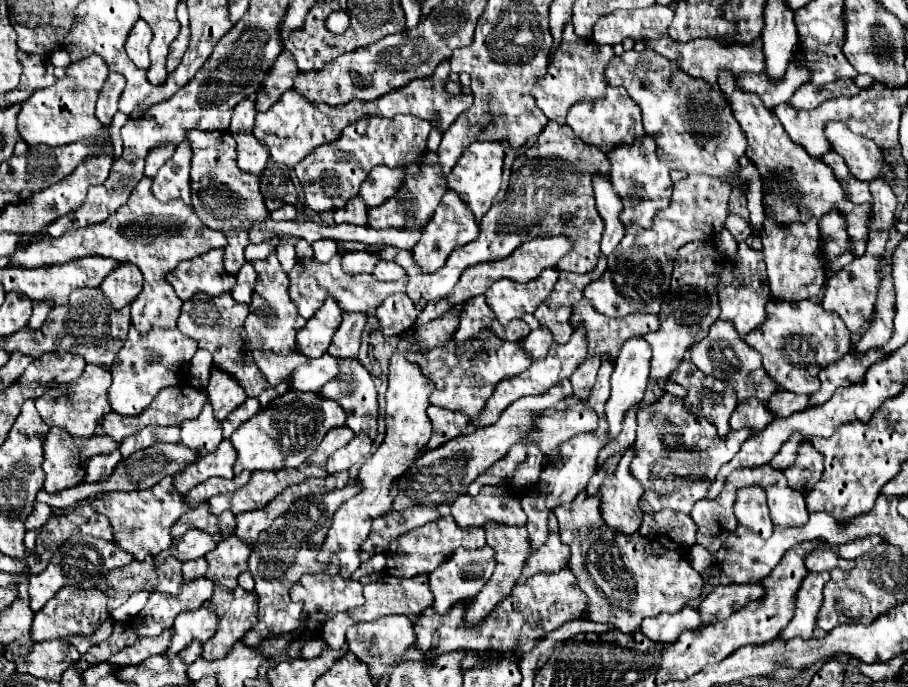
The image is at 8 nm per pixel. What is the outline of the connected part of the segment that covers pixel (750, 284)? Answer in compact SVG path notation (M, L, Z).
M746 242L738 244L736 256L730 258L724 270L720 272L718 298L720 298L720 320L730 320L742 338L766 320L764 306L770 300L770 292L768 292L764 256L760 250L750 248Z

